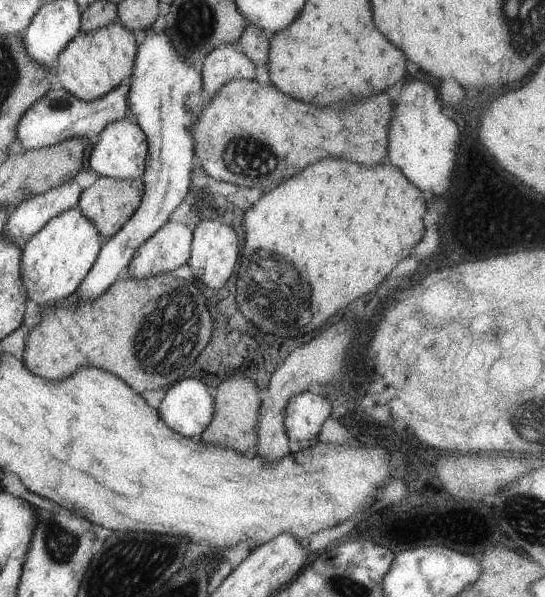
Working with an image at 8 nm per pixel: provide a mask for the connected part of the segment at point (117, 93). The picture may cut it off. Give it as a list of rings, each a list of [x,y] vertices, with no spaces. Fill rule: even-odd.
[[[127,79],[123,85],[115,87],[100,99],[94,101],[82,101],[74,97],[65,89],[49,89],[31,109],[25,111],[25,115],[21,117],[19,125],[17,125],[17,144],[30,151],[31,149],[43,149],[43,147],[51,147],[59,141],[66,141],[73,137],[81,137],[85,139],[91,146],[97,143],[99,133],[113,121],[121,121],[126,119],[127,111],[129,111],[129,103],[127,103],[127,93],[131,79]]]

